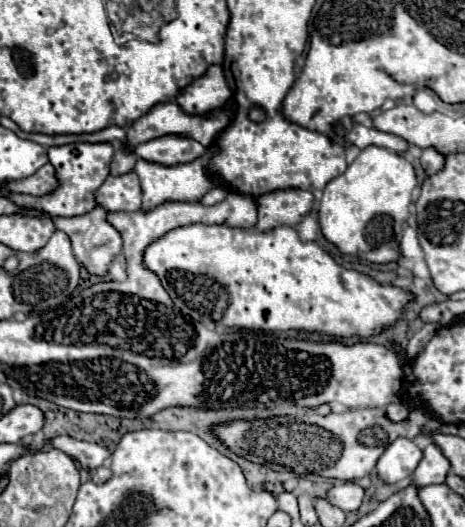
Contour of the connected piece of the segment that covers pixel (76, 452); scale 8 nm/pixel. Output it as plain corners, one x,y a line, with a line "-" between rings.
58,435
42,445
40,451
48,449
60,449
62,453
70,455
74,461
78,461
84,469
98,469
106,457
110,457
110,451
98,443
88,443
88,441
78,441
68,435

